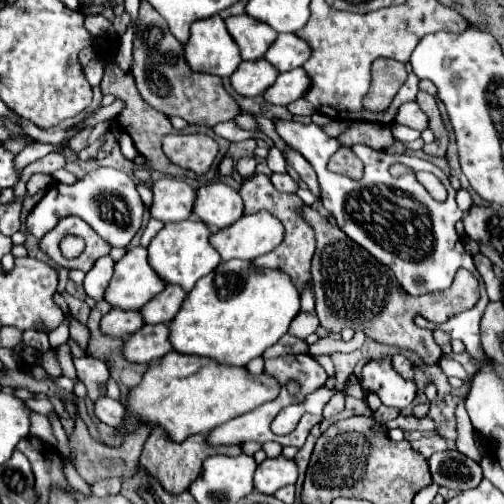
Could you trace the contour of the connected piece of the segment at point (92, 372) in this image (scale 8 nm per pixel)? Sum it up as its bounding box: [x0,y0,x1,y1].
[73,356,109,400]

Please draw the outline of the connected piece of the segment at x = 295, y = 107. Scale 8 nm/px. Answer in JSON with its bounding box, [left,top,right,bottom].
[287,98,315,116]

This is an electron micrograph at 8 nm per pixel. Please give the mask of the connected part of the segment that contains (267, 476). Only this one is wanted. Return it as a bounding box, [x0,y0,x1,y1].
[255,456,297,494]

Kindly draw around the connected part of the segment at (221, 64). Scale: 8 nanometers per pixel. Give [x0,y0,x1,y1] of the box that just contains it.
[183,16,241,78]

